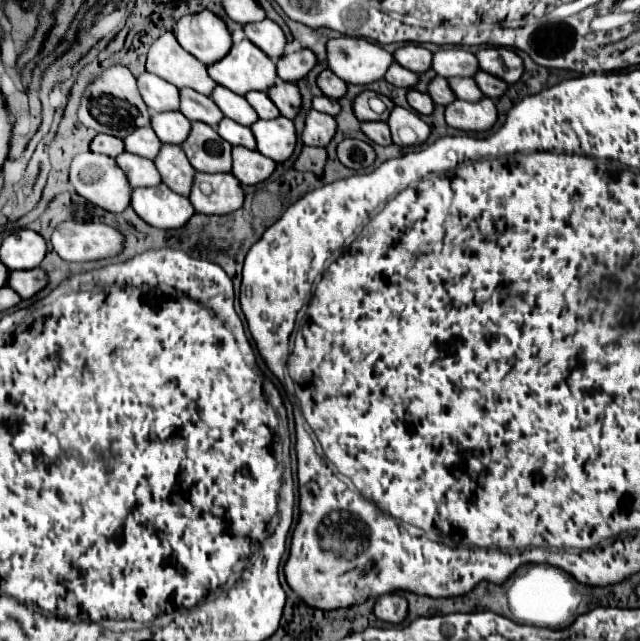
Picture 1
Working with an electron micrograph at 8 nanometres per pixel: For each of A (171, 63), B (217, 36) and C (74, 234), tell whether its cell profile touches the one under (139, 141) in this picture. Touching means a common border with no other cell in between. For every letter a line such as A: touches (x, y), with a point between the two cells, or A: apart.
A: apart
B: apart
C: apart

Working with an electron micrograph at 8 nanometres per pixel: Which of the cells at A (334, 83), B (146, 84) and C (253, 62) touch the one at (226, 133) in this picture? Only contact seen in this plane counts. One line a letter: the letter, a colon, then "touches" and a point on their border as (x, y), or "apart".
A: apart
B: apart
C: apart

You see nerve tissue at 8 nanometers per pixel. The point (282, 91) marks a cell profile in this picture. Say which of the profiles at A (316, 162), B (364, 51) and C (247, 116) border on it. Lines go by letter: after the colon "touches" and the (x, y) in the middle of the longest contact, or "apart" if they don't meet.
A: apart
B: apart
C: apart

